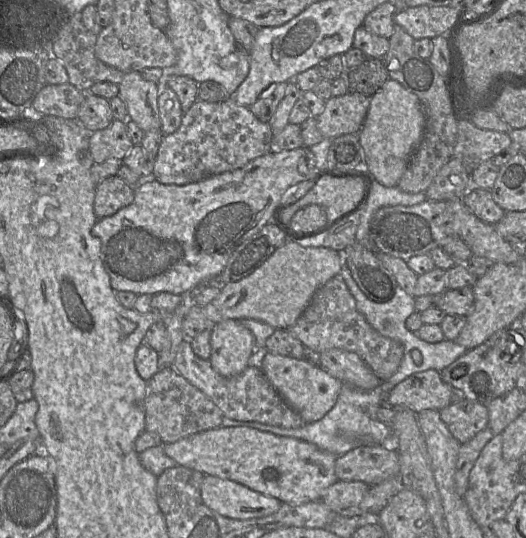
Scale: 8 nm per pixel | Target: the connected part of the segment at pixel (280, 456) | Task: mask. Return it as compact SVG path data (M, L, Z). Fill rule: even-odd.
M220 426L164 443L163 448L180 466L238 482L290 505L321 501L323 492L339 480L335 473L337 455L297 438L249 427Z

